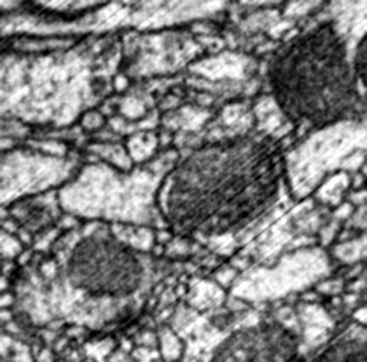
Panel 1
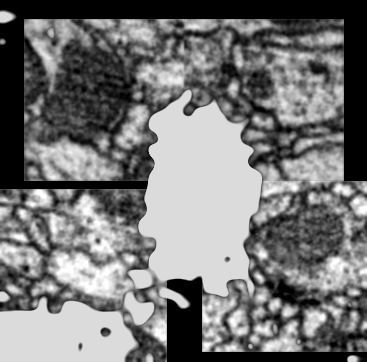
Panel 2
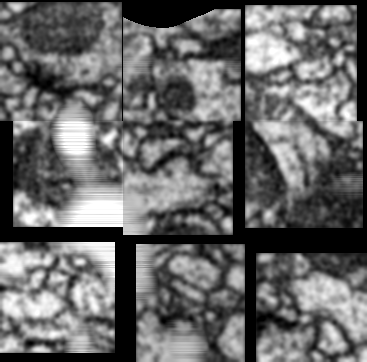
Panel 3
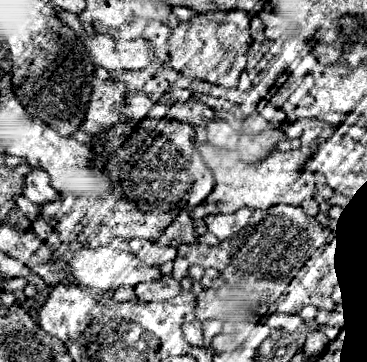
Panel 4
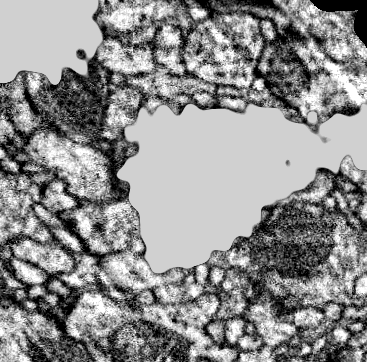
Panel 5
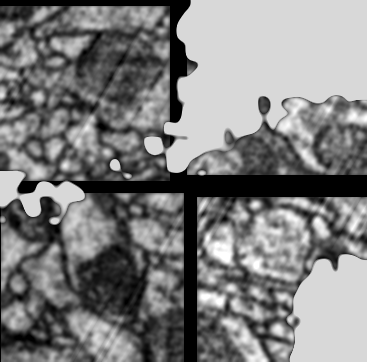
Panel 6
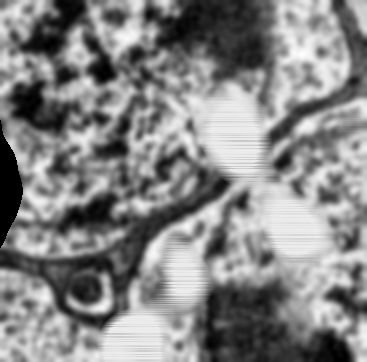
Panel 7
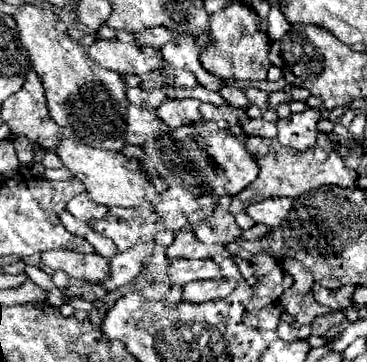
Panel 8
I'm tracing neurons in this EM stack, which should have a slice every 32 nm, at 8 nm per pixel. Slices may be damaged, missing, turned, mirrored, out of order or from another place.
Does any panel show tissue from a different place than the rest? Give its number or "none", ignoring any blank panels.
7

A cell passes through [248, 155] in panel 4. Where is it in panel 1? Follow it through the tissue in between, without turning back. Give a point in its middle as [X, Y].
[110, 152]

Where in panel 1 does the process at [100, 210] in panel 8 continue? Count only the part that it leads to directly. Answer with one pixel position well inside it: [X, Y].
[330, 191]

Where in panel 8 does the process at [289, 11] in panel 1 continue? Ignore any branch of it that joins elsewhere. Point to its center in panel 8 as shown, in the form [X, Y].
[91, 10]

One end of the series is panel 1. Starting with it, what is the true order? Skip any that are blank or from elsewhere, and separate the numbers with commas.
1, 2, 3, 4, 5, 6, 8

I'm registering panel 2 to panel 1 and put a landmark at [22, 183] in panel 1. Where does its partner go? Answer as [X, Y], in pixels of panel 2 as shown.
[337, 177]

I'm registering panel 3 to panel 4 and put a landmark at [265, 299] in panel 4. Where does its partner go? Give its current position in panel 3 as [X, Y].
[63, 74]

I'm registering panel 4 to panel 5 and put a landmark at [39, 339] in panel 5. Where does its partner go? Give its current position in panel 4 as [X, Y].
[15, 331]

